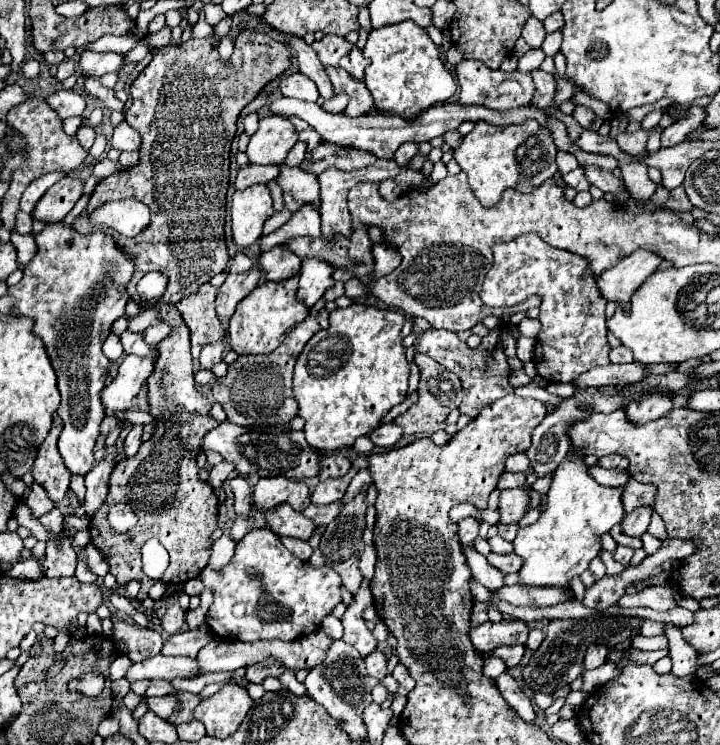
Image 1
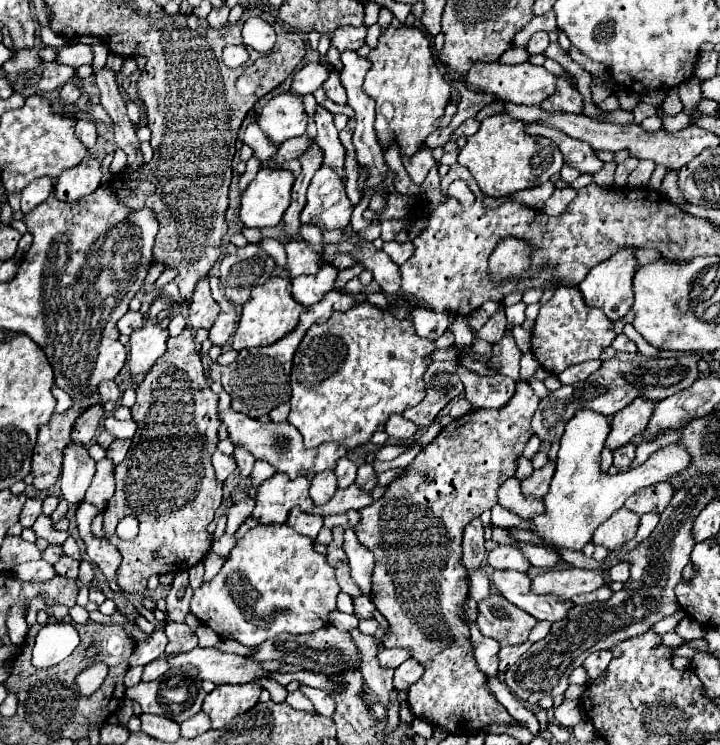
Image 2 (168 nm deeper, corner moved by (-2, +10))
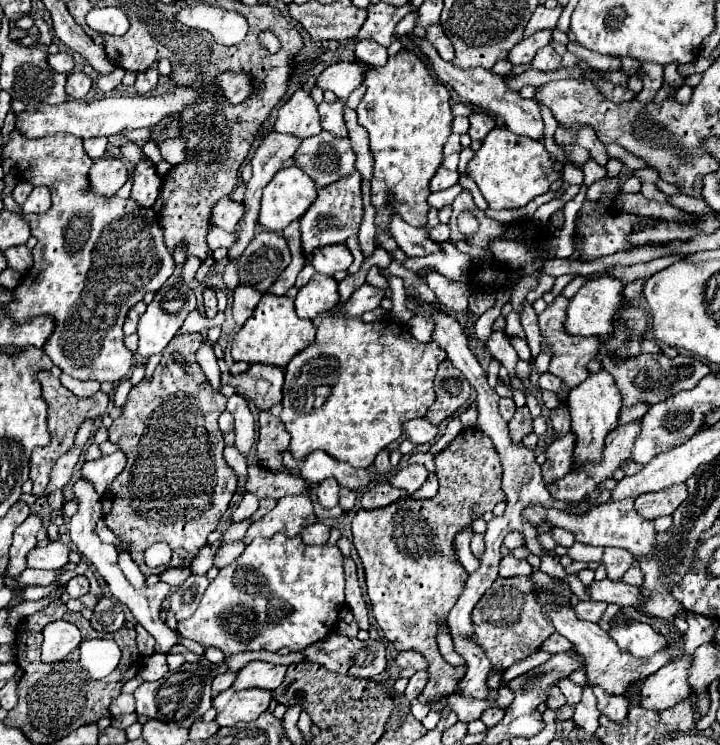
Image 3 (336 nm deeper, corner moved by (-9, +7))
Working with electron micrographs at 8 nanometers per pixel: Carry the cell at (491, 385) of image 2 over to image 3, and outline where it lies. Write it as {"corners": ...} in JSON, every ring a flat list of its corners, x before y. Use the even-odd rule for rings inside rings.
{"corners":[[501,398,499,400,499,412,501,412,501,416,505,418,505,420,511,420,513,418,513,414,515,414,515,402,513,402,513,398]]}

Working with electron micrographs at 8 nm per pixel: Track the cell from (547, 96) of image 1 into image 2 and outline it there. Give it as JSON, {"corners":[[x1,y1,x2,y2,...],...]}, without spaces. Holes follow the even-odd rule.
{"corners":[[556,79,556,83,558,83,558,93,548,97,542,109,546,113,584,113,582,95,578,93,578,89,570,87,566,79]]}

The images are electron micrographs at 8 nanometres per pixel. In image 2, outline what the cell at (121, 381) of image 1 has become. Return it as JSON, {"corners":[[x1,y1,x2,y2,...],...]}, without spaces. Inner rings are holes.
{"corners":[[170,281,164,287,152,287,142,295,142,307,140,313,144,317,144,323,140,329,134,329,130,335,130,357,128,357,128,367,130,373,146,373,154,361,164,355,166,351,166,341,168,341,168,323,172,317,182,313,182,303,180,303,180,291,174,281]]}

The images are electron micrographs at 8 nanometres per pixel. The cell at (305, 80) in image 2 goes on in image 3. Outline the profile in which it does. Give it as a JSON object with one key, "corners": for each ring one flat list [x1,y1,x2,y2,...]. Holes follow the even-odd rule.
{"corners":[[335,62,315,78,315,86,323,90,333,90,339,100,347,100,347,96,363,80,361,72,363,68,357,62]]}

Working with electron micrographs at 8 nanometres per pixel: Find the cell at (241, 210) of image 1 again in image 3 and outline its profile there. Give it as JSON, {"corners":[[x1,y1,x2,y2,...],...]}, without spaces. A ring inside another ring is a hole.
{"corners":[[283,168,263,188,259,224,267,230,283,232,289,222,307,212,315,198,315,182,301,168]]}

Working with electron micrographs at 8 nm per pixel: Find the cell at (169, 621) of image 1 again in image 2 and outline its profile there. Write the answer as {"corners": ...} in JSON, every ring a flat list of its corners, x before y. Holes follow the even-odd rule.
{"corners":[[188,571,176,573,174,583,170,585,170,591,168,591,168,597,166,597,168,615,170,615,172,621,184,623,186,615,190,613,188,605,190,605,192,593,194,593,194,591,192,591,192,587,190,587,190,583,188,583]]}

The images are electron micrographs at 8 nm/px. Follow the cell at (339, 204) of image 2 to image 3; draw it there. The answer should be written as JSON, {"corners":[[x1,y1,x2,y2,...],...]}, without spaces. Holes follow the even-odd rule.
{"corners":[[353,172,351,176,345,176,343,180,337,180,337,184,329,184,327,188,319,188,317,192,319,192,319,196,317,196,315,204,301,218,301,240,303,240,303,252,307,256,319,246,341,244,349,236,357,234,361,216,363,216,361,174,359,172]]}

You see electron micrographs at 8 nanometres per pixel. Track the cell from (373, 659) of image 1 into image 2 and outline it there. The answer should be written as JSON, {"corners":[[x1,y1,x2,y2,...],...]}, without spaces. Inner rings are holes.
{"corners":[[396,647,396,649,382,649,378,653,378,661,382,667,388,667,388,669,396,669,400,663,404,663,406,659,410,659,410,651,408,649,402,649,402,647]]}

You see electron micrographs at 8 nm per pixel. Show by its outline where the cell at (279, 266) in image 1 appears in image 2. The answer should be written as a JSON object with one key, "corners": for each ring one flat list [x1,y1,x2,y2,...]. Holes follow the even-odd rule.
{"corners":[[288,241,286,253,288,253,288,269,292,277,314,275,326,263,324,253,318,253,306,241]]}

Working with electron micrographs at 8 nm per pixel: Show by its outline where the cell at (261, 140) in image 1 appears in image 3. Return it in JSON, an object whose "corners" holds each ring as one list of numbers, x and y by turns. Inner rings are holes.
{"corners":[[297,90,281,108,275,122,275,132,293,134,297,138,317,136,321,132,317,104,307,90]]}

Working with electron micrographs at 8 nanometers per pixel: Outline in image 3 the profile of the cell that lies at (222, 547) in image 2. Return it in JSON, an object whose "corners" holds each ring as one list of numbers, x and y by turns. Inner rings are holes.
{"corners":[[309,490,299,496,283,496,277,506,267,512,263,518,255,520,243,542,248,545,255,536,273,536,275,532,283,532,285,536,297,536,307,524,315,522,317,516,313,512,313,500,309,498]]}

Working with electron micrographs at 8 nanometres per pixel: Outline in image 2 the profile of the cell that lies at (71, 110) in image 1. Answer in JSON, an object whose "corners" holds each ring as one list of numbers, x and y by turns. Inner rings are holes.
{"corners":[[66,83,64,87,62,87,62,101,64,103,76,103,78,101,78,97,80,97,80,89,74,85,74,83]]}

